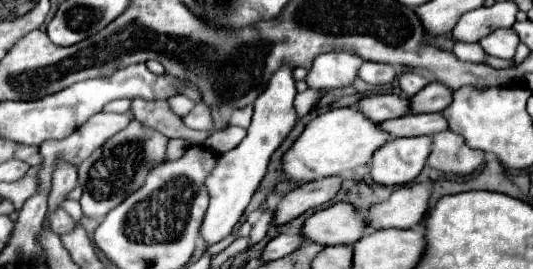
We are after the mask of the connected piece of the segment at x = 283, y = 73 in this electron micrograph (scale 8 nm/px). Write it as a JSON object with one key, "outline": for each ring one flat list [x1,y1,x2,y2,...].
{"outline":[[281,65,271,75,265,91,255,99,255,113,253,113,251,127,247,129,247,137,235,149,223,153,217,161,217,167,207,177,211,203,209,203,209,213,205,213,201,229,199,229,201,243,213,245,233,233,255,189,259,187,261,179,267,173,267,165,269,165,273,151,283,143,283,139,289,135,289,131,297,123,297,113,293,107,295,95,297,95,297,89,295,89,295,79,293,79,293,69,289,65]]}

